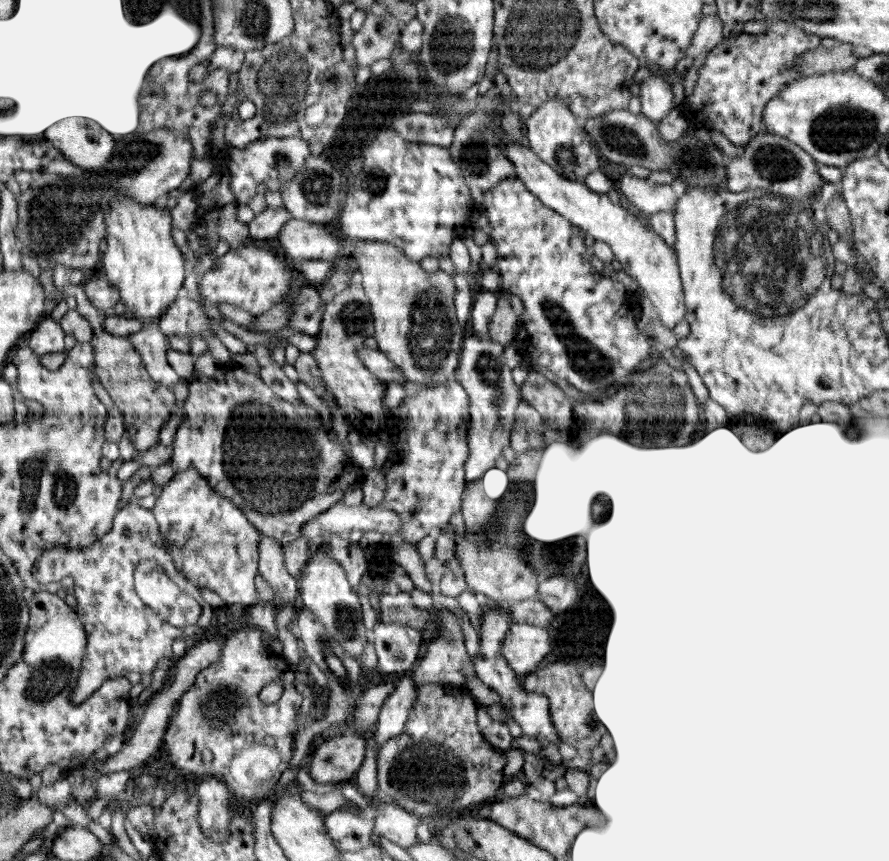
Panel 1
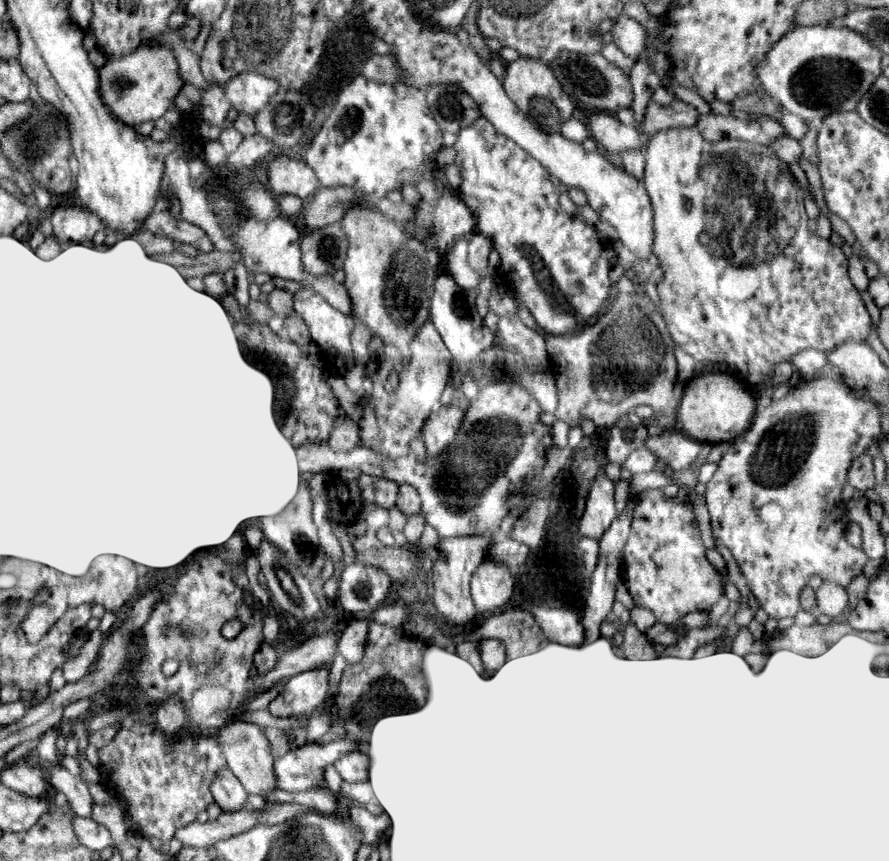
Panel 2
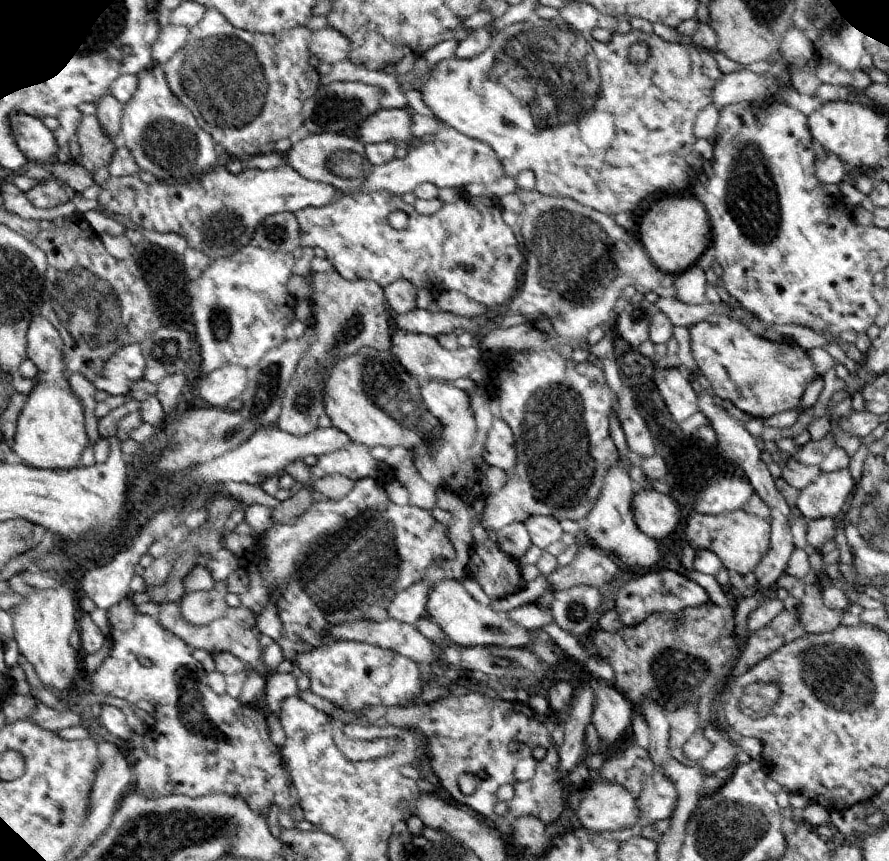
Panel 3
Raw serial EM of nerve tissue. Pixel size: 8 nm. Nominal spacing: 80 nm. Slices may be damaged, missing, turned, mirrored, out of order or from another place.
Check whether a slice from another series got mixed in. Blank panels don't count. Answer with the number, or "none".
none

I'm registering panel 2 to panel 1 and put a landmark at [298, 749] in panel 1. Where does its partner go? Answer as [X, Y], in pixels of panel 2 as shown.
[257, 684]

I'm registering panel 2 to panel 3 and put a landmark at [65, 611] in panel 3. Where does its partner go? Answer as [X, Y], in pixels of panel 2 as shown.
[24, 211]

